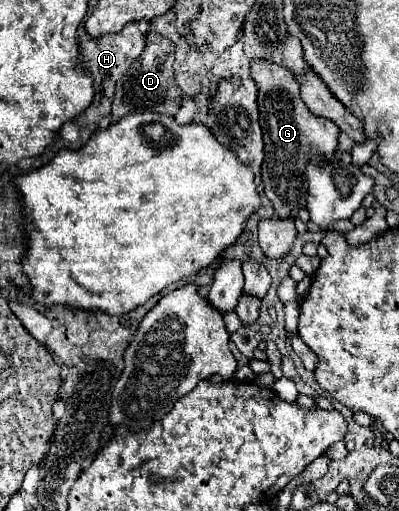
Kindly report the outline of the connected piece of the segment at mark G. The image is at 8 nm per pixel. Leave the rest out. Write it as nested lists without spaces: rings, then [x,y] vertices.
[[[256,59],[250,65],[252,81],[258,87],[258,111],[260,127],[264,133],[264,165],[262,183],[264,193],[274,205],[278,217],[296,217],[298,209],[306,205],[308,183],[304,177],[306,161],[316,153],[332,155],[338,147],[338,129],[332,121],[316,117],[300,101],[296,77],[282,65],[268,59]]]

